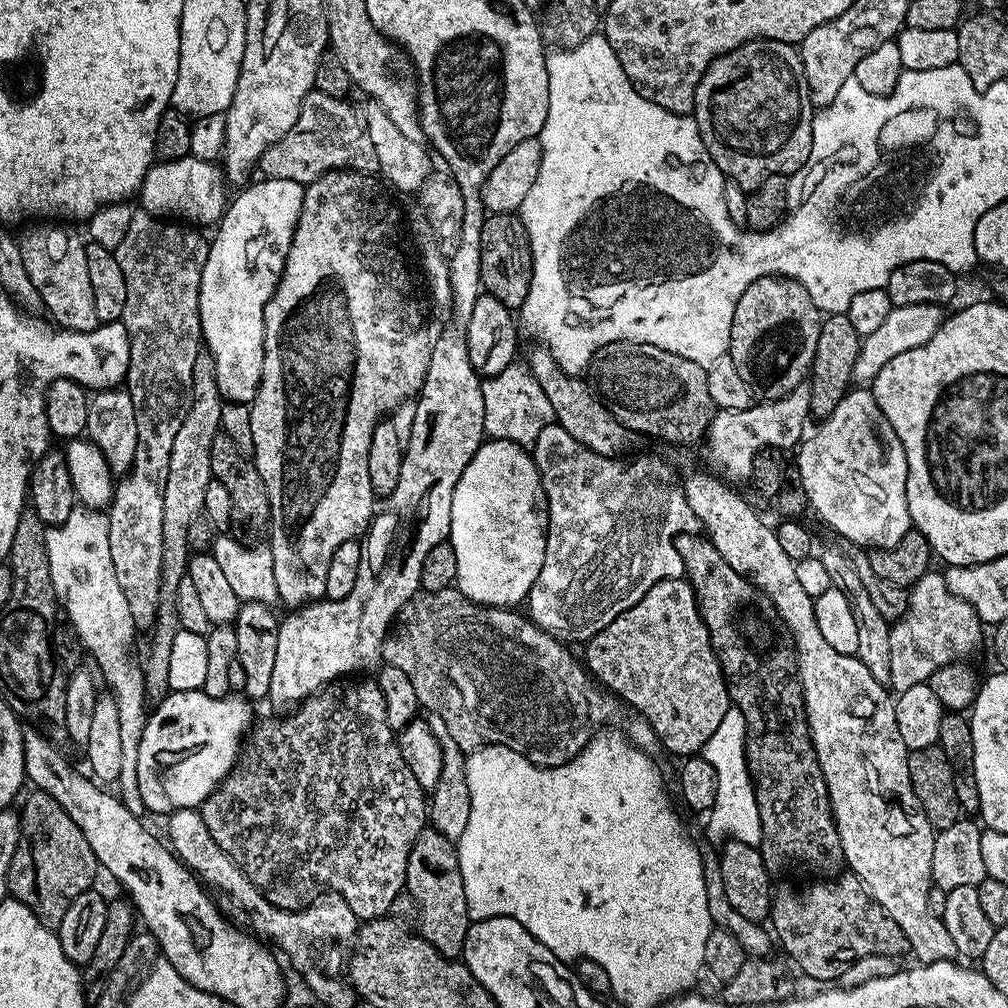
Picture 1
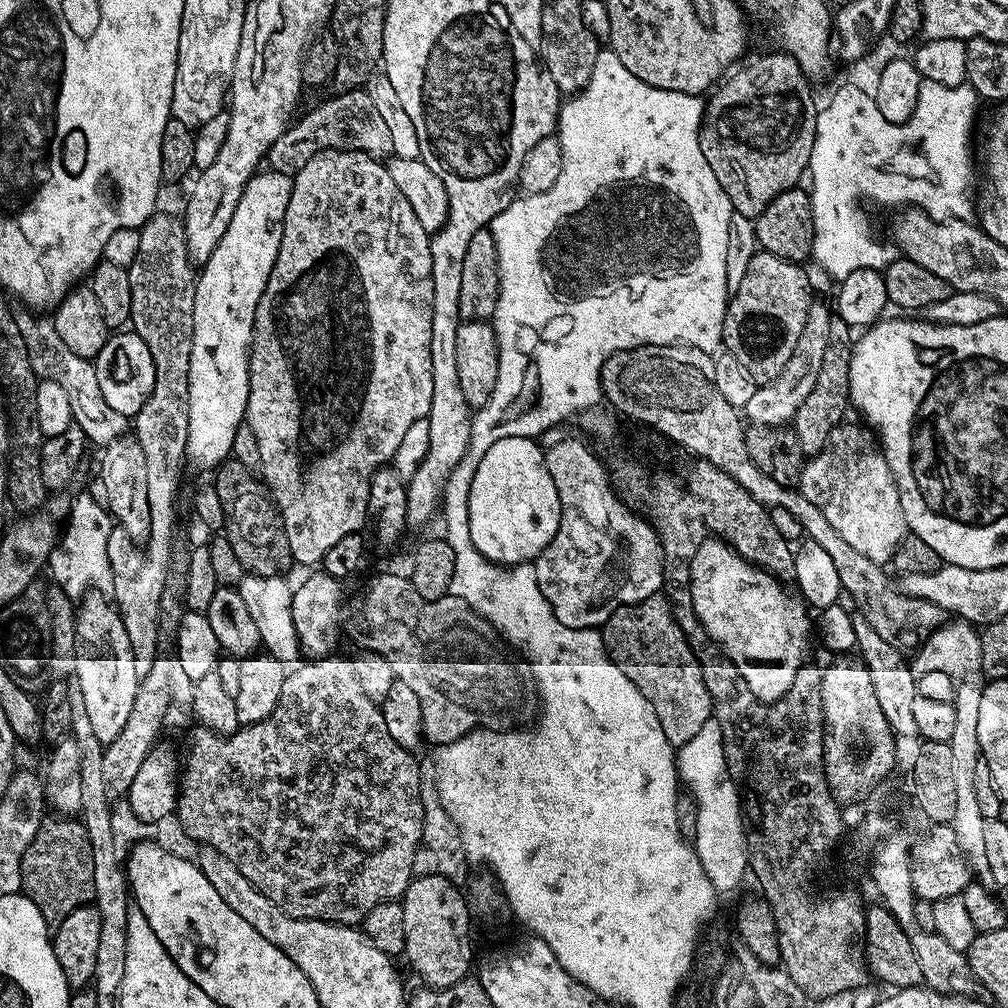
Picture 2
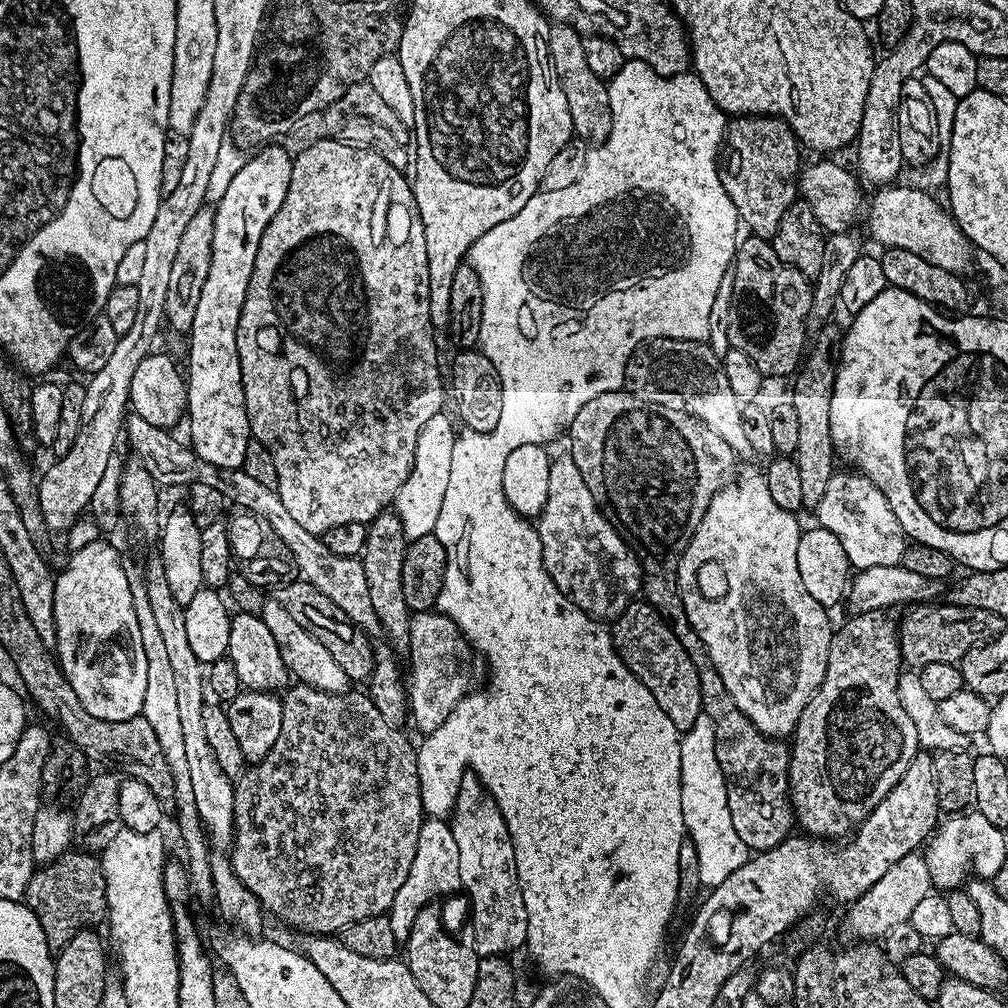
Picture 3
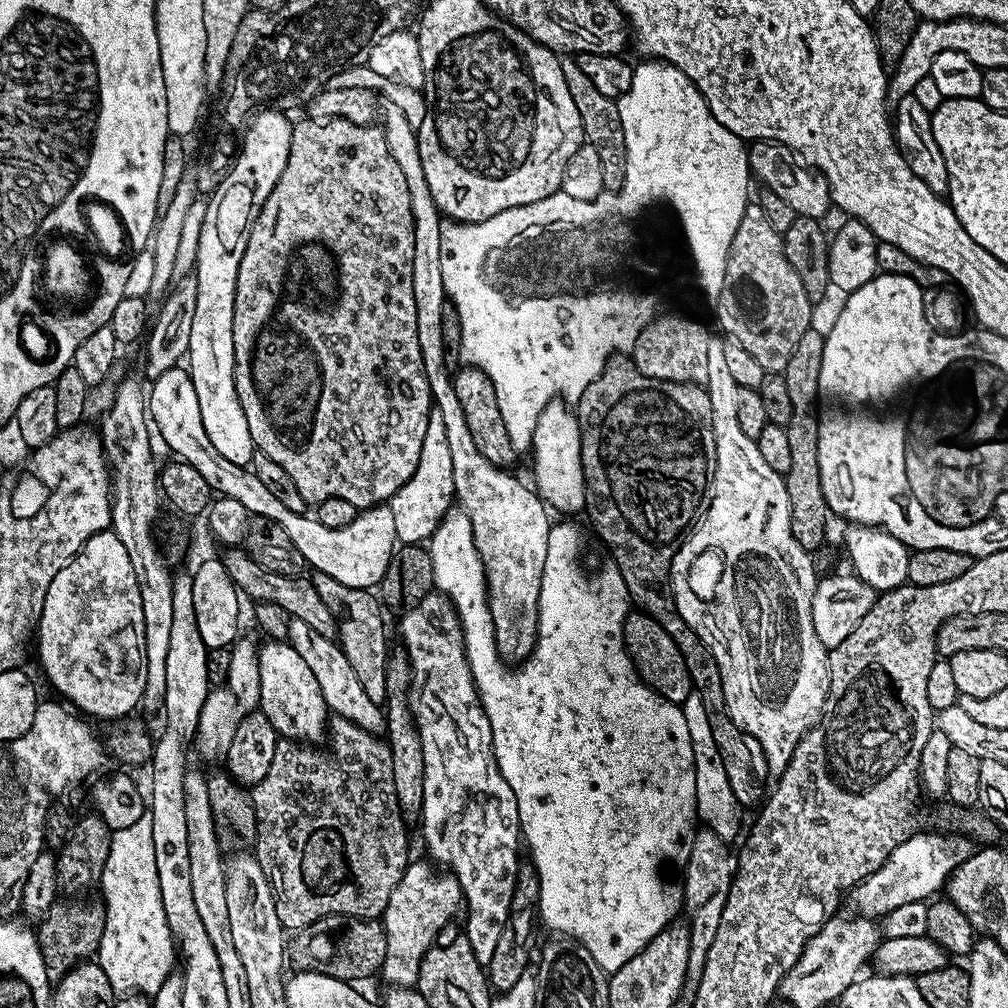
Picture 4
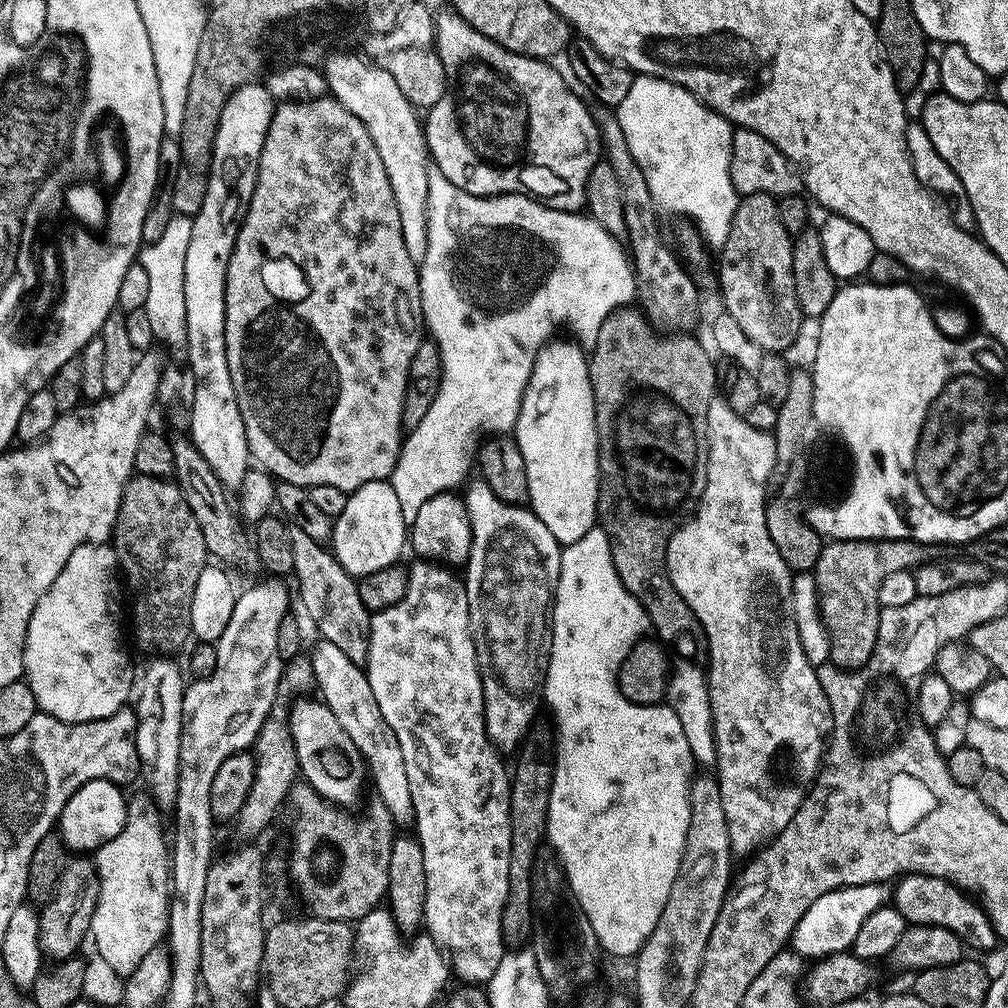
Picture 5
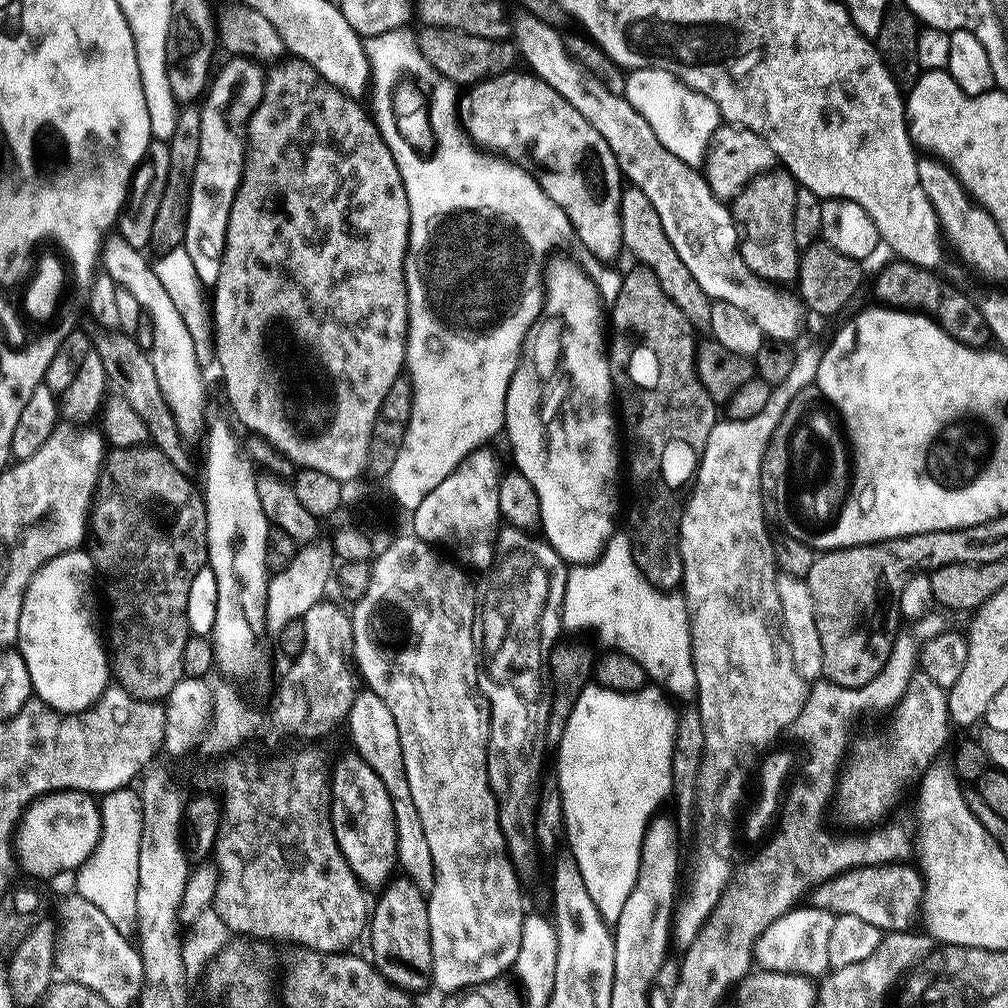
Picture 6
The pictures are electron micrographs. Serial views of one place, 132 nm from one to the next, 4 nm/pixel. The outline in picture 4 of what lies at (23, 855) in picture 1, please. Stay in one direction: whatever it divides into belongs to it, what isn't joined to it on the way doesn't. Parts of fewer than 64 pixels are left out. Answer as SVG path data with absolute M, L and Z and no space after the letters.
M57 899L35 929L42 962L48 979L52 982L61 980L71 968L91 961L99 953L102 930L106 926L103 899L84 900L81 904L75 904L72 900L75 899Z

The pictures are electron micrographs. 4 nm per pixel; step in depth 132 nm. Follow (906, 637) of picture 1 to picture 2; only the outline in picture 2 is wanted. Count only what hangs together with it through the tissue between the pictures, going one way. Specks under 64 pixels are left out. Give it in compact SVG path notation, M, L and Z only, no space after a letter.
M945 622L937 632L932 632L926 643L915 649L910 663L916 670L931 670L946 674L950 682L954 682L956 695L956 725L950 741L954 750L954 775L956 775L957 809L951 826L957 835L958 846L973 872L975 881L984 887L992 888L994 882L993 868L986 855L986 819L979 809L978 794L975 792L975 773L980 755L978 742L978 713L982 707L982 694L986 677L982 670L981 633L967 622Z

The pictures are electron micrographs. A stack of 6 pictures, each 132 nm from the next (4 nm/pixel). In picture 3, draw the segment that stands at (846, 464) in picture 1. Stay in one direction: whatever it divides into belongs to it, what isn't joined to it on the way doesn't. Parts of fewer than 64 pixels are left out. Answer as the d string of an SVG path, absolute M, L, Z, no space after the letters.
M833 471L826 494L822 494L822 502L814 510L814 516L820 519L817 520L819 527L830 530L842 542L853 569L899 564L906 537L898 518L894 518L894 510L890 510L890 502L886 502L886 494L882 494L882 490L878 490L878 486L862 473L843 471Z

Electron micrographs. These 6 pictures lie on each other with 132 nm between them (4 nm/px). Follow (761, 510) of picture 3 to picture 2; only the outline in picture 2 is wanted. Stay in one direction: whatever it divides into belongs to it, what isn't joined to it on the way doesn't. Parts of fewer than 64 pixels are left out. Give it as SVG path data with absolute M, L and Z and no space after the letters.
M709 538L694 554L690 576L690 592L694 602L694 612L706 626L711 638L725 656L738 666L738 674L746 678L746 686L754 690L758 699L765 702L780 700L788 691L797 687L796 675L808 656L808 639L813 639L814 624L808 621L809 609L799 595L788 596L781 581L771 572L745 560L731 544L723 539Z

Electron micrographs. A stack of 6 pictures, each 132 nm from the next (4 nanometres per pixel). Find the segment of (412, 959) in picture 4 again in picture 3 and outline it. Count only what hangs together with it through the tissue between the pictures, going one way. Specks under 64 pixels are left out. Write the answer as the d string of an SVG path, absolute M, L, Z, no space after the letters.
M427 817L419 828L418 847L414 852L413 865L402 882L401 889L394 896L394 902L387 912L390 926L393 927L394 938L398 944L407 943L409 932L413 928L414 920L425 905L441 899L454 892L460 892L461 866L459 865L458 842L454 839L451 825L441 817Z

